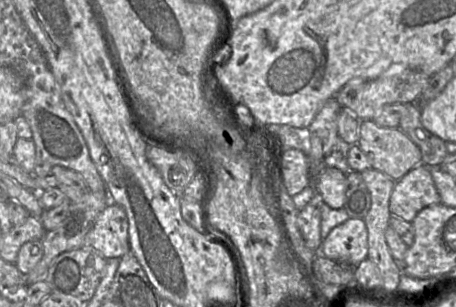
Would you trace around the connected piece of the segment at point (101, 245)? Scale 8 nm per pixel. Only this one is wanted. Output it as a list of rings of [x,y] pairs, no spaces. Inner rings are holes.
[[[108,204],[98,215],[82,247],[96,251],[107,260],[121,258],[129,253],[128,220],[125,211],[116,204]]]

